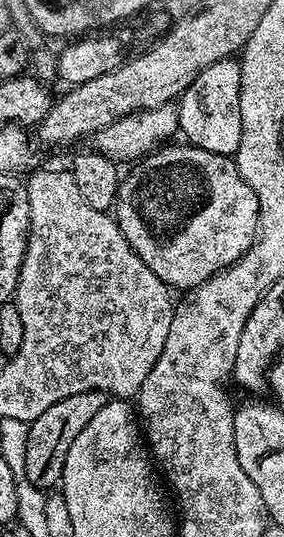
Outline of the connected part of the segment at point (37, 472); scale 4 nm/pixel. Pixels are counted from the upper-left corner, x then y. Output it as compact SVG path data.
M97 391L73 394L72 397L63 398L61 402L49 406L41 417L30 421L25 461L25 474L29 482L39 489L49 490L62 481L69 447L78 434L81 434L81 430L85 430L97 410L101 410L101 406L105 406L107 402L108 397Z

